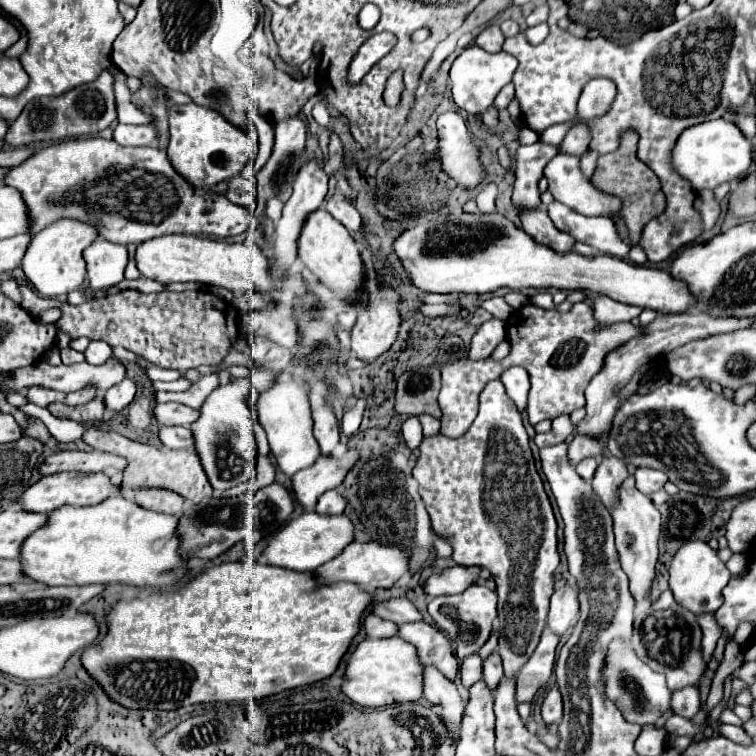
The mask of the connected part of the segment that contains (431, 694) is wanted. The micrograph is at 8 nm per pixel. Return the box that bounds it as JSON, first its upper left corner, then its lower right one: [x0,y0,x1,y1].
[424,666,464,742]

